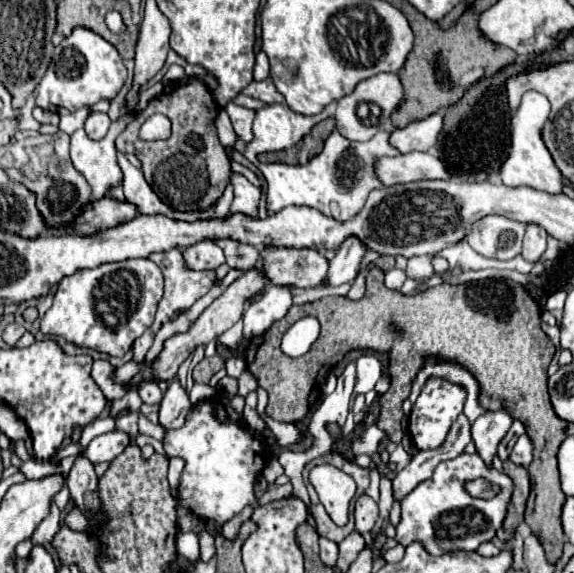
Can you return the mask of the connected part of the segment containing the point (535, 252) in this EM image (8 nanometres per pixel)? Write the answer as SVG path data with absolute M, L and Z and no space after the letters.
M526 224L524 246L522 246L522 256L524 256L524 260L538 262L538 258L540 258L540 256L544 254L544 250L546 250L546 238L548 238L548 234L544 232L544 228L540 228L538 224Z

